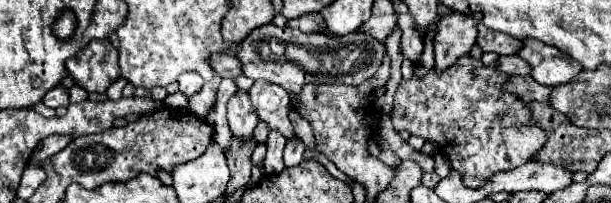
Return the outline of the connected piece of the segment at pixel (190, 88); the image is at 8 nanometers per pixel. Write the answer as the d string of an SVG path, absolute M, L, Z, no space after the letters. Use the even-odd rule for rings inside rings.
M192 71L192 73L182 73L180 79L178 79L178 83L180 83L180 93L184 93L186 97L190 97L190 95L194 95L194 93L198 93L202 89L204 79L198 73Z

